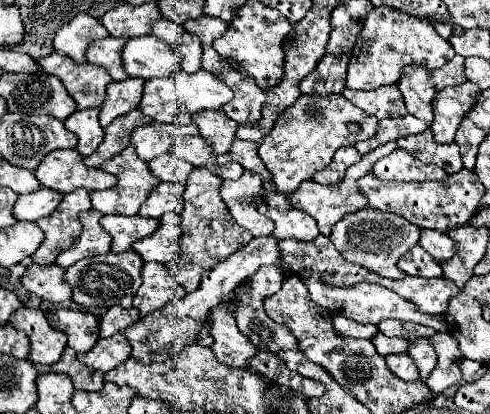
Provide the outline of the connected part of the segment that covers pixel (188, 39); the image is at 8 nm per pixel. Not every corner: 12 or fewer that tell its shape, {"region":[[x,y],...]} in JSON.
{"region":[[167,19],[153,23],[153,35],[181,55],[183,71],[201,69],[197,35]]}

